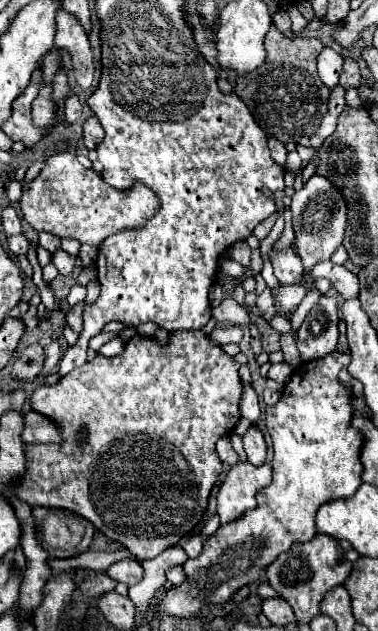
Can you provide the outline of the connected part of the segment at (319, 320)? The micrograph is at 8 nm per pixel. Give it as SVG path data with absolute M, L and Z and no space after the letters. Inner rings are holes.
M333 297L319 299L297 331L297 349L303 361L315 361L335 353L339 337L339 315Z

